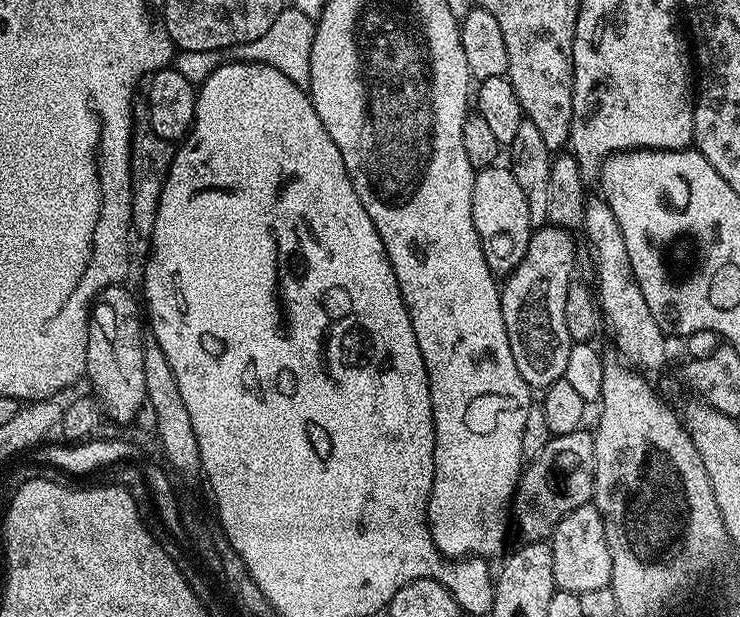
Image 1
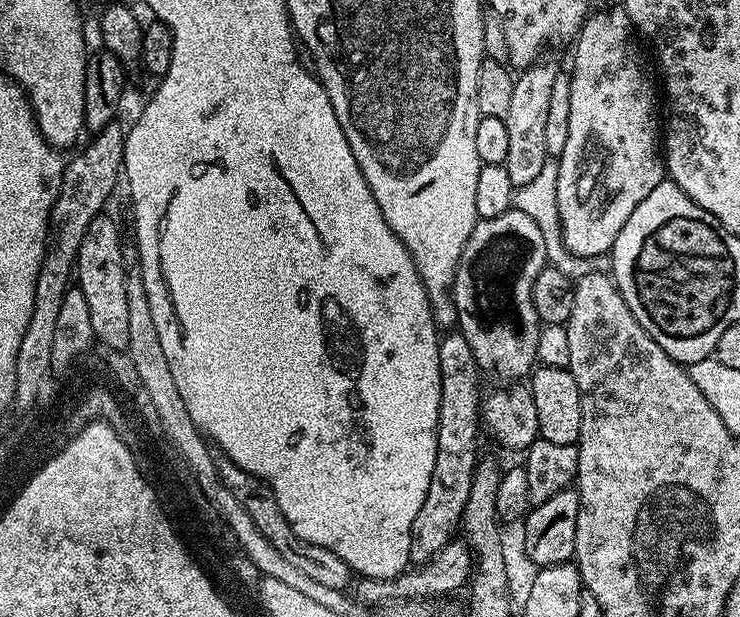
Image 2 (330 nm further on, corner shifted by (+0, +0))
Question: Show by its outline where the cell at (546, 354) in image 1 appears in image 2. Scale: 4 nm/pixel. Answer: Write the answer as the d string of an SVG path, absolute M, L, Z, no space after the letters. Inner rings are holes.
M616 6L616 8L606 9L605 12L593 11L584 21L574 40L576 53L572 56L572 68L570 67L572 78L570 82L570 134L566 138L566 146L562 150L562 154L558 158L560 166L558 170L558 218L564 244L574 256L597 258L596 256L602 255L603 252L604 255L611 253L622 226L626 226L626 218L630 218L630 214L634 214L634 206L638 206L638 202L642 202L642 198L646 198L646 194L650 194L650 190L654 190L654 186L658 186L666 179L662 136L658 128L656 132L656 92L652 89L651 78L644 73L644 68L640 65L635 50L632 49L632 36L634 37L634 29L630 18L624 13L623 7Z

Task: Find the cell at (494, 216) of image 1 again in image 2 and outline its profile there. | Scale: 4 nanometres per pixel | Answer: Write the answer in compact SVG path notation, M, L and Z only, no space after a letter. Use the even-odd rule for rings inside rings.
M514 206L498 218L477 219L474 230L462 250L460 265L452 279L450 295L456 305L456 324L458 331L470 342L474 350L476 365L483 373L496 371L505 376L505 381L520 382L533 371L537 363L538 334L541 330L540 319L534 310L534 278L548 264L546 244L542 232L528 214L522 214Z

